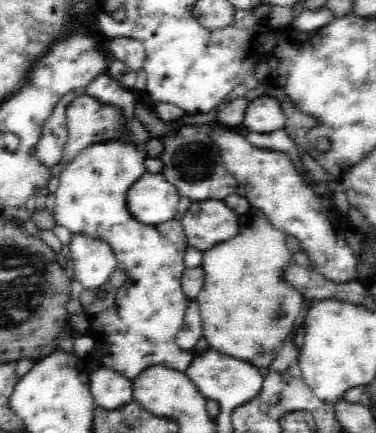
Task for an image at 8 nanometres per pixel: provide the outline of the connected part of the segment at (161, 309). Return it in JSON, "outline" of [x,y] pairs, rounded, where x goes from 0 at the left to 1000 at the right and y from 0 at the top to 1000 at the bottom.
{"outline":[[[271,171],[269,178],[253,178],[221,212],[269,238],[306,242],[322,252],[327,273],[338,277],[338,300],[348,300],[348,326],[301,321],[290,330],[269,326],[218,344],[162,395],[160,420],[144,443],[149,520],[178,524],[191,540],[279,554],[309,594],[309,619],[338,633],[332,654],[309,677],[298,714],[274,716],[266,725],[245,730],[242,760],[234,769],[250,783],[253,804],[242,811],[239,831],[255,831],[271,848],[309,857],[346,878],[412,843],[434,843],[492,861],[511,841],[513,813],[495,815],[465,792],[468,774],[489,744],[492,718],[508,697],[481,665],[481,640],[495,619],[489,580],[500,573],[487,522],[463,506],[418,520],[386,520],[354,501],[338,480],[343,432],[370,416],[380,400],[394,397],[380,376],[396,363],[391,330],[404,319],[354,259],[359,240],[367,238],[354,210],[327,201],[316,187],[287,171]]]}

